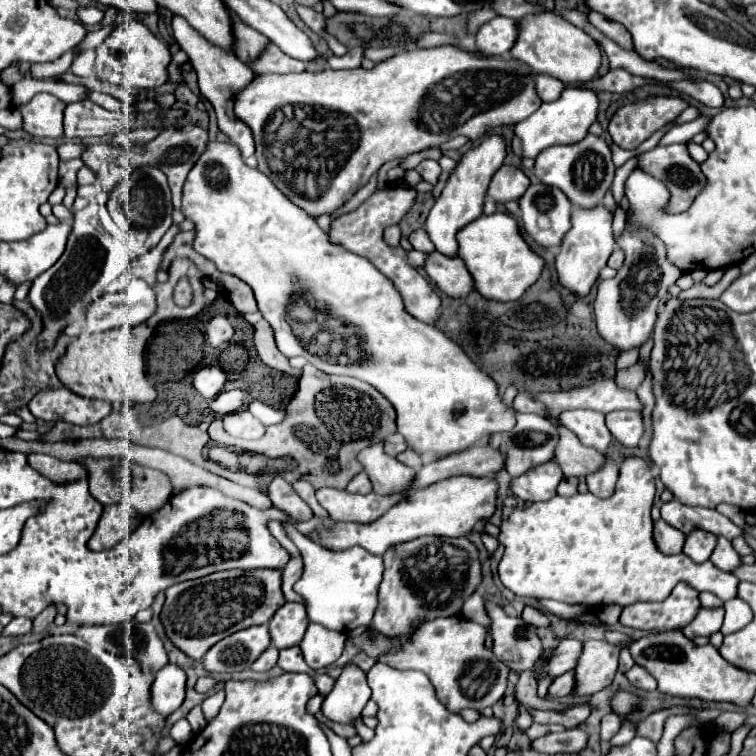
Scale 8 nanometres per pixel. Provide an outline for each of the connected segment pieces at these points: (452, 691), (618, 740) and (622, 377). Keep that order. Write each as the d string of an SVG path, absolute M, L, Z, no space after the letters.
M460 616L438 618L436 622L424 622L412 642L404 644L396 654L380 656L380 662L400 670L424 672L432 680L438 700L450 712L458 712L460 708L474 708L482 712L484 708L494 706L504 696L508 678L508 666L504 666L492 654L492 650L484 646L484 640L486 628L476 622L464 620Z
M622 720L622 728L620 728L620 732L610 740L610 744L612 746L622 746L622 744L626 744L628 740L632 740L636 736L636 722L632 722L632 720Z
M632 366L632 368L628 368L628 370L620 370L618 374L616 374L616 384L620 386L620 388L624 388L624 390L636 390L642 382L644 382L644 378L646 378L646 372L640 368L640 366Z

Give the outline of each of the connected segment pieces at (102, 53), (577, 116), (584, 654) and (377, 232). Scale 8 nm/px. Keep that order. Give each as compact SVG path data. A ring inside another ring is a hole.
M140 20L118 24L115 30L96 48L96 76L104 82L124 88L156 88L168 82L168 64L172 56L168 46L156 38Z
M564 88L560 98L554 102L544 102L534 114L530 114L526 120L518 122L514 132L522 142L522 158L536 158L542 150L556 146L556 144L576 144L586 134L590 124L598 116L598 96L592 90L582 88Z
M588 640L576 662L576 686L572 696L590 698L612 684L618 670L618 652L624 644L610 644L606 640Z
M386 186L380 192L374 192L360 208L346 212L338 218L332 220L332 230L330 230L330 238L332 242L340 242L344 248L348 248L354 254L366 256L384 276L388 276L396 290L402 294L404 300L404 308L408 310L408 314L412 314L414 318L422 320L422 322L434 322L438 318L438 308L440 308L440 296L436 294L436 290L430 286L430 282L408 264L406 260L406 250L404 248L390 248L384 240L382 240L382 232L386 226L398 224L406 210L410 210L412 202L416 198L416 190L414 188L396 188L396 186Z

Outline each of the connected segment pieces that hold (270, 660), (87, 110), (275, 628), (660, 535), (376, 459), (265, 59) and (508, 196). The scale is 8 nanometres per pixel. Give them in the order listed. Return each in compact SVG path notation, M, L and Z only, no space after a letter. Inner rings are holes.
M270 644L268 650L264 650L264 652L260 654L260 658L252 664L252 670L258 670L258 672L270 670L270 668L276 664L276 660L278 660L278 650Z
M92 100L66 104L64 134L68 138L94 138L96 134L120 134L130 128L130 118L124 112L110 112Z
M286 602L280 610L276 610L272 620L268 622L272 644L278 650L298 646L302 636L304 636L304 630L308 628L308 624L310 622L308 622L304 604Z
M656 520L653 527L653 538L656 546L664 554L680 554L686 535L662 520Z
M376 442L358 452L358 462L364 466L364 472L368 474L376 494L398 492L414 478L414 468L408 468L394 456L388 456L382 442Z
M270 44L268 50L252 64L252 70L256 74L292 74L292 72L304 72L306 64L286 56L276 44Z
M502 166L490 180L488 196L494 198L498 204L506 204L510 200L518 200L526 188L530 186L528 176L514 166Z

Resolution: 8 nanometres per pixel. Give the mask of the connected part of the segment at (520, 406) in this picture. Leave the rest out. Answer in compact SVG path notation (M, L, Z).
M522 392L522 394L518 394L518 396L514 398L512 408L514 408L516 412L536 412L536 414L544 414L544 416L546 416L544 406L540 406L538 402L534 402L532 396L526 394L526 392Z

